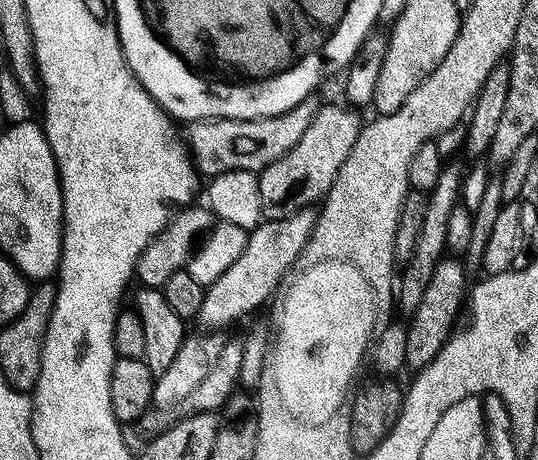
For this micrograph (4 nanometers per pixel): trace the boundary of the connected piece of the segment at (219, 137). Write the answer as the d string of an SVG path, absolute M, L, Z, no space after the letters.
M318 96L305 98L297 107L285 111L281 115L272 117L258 117L257 119L225 119L216 117L202 121L192 121L186 126L185 145L189 156L198 172L204 173L204 178L210 179L227 171L249 171L258 174L260 169L269 167L285 151L289 151L305 135L309 123L317 115L321 107Z

